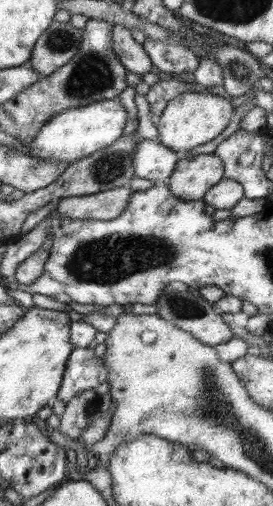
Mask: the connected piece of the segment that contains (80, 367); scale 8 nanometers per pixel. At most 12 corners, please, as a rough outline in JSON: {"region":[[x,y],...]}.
{"region":[[74,347],[58,399],[106,382],[108,369],[94,349]]}

